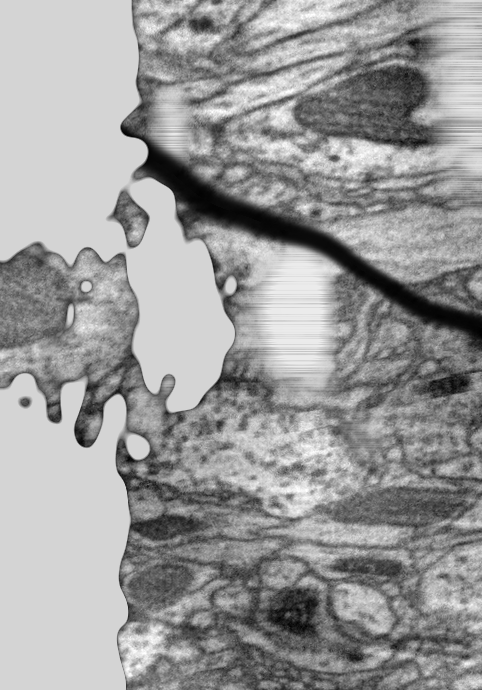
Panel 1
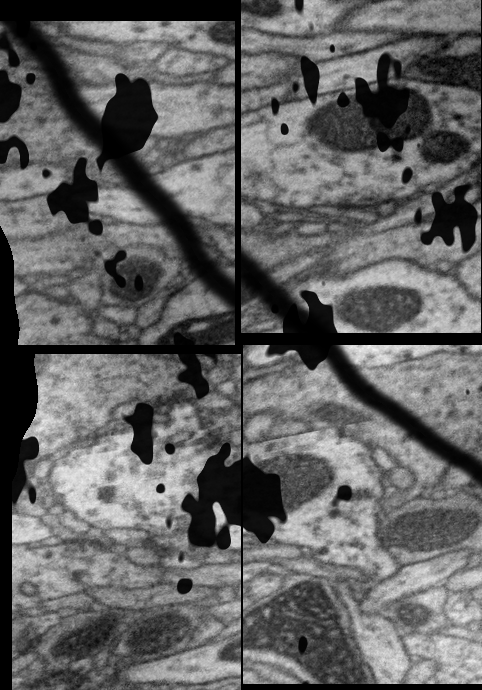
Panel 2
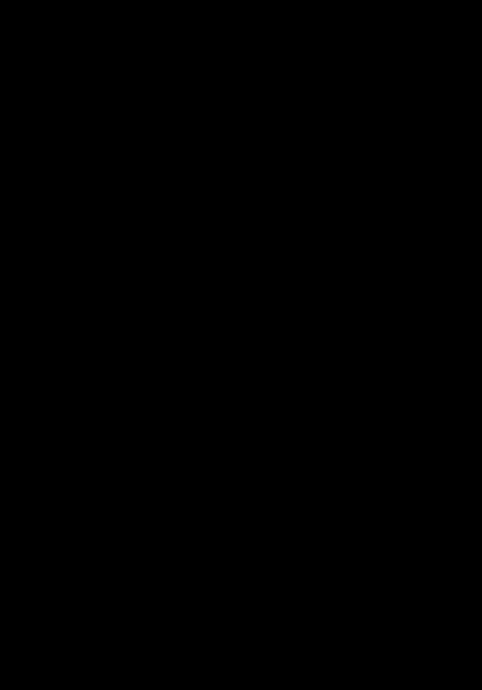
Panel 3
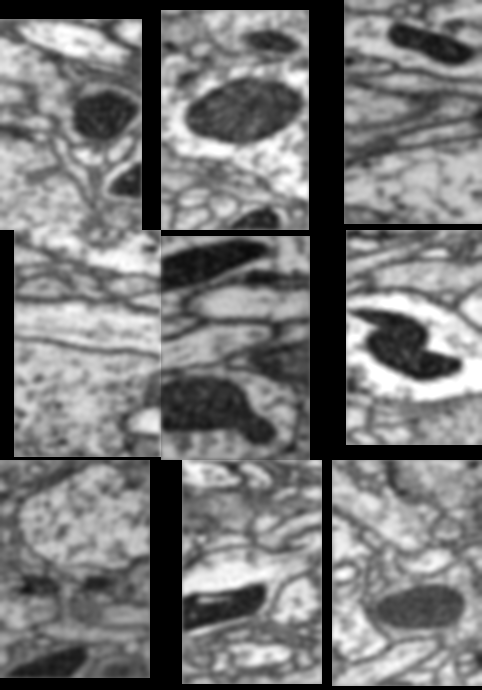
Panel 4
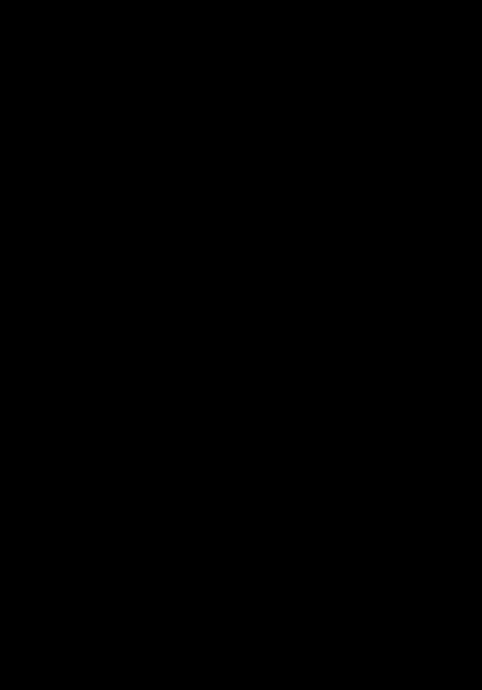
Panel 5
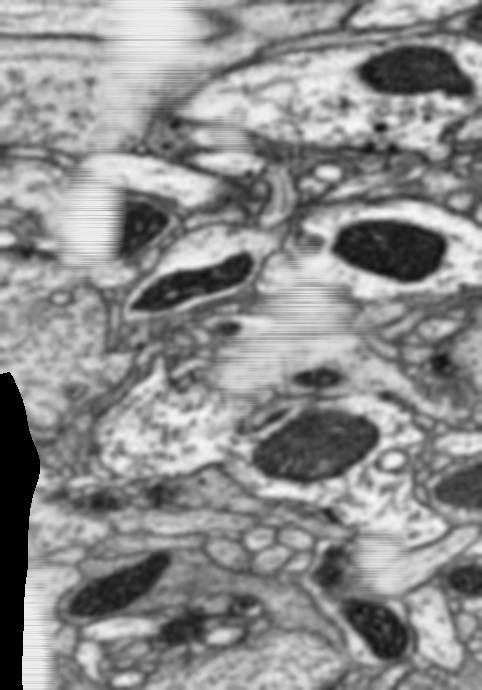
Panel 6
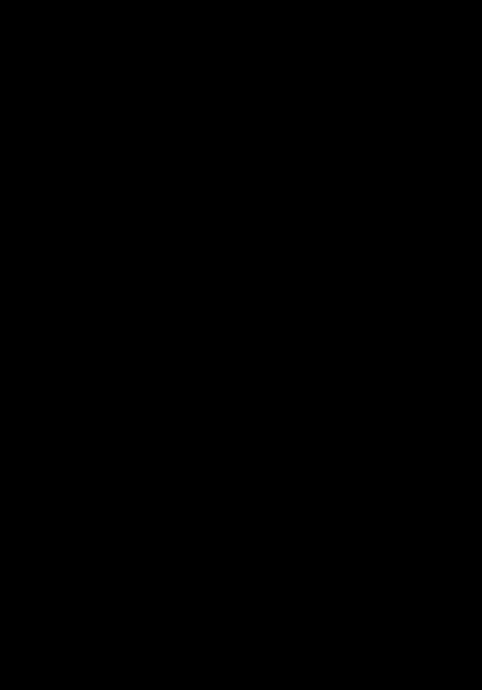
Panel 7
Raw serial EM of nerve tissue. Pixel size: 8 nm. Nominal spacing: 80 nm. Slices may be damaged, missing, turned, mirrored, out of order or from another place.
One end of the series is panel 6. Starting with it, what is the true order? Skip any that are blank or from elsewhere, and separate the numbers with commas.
6, 4, 2, 1

